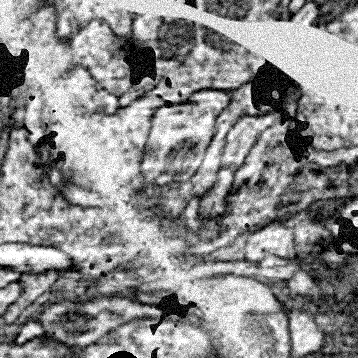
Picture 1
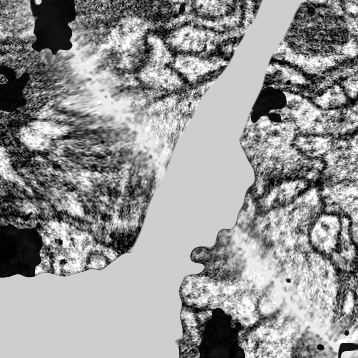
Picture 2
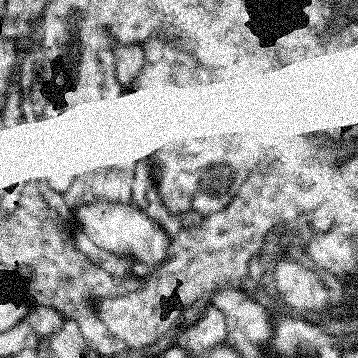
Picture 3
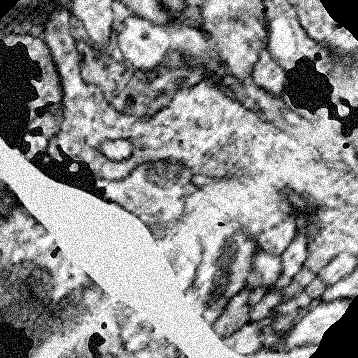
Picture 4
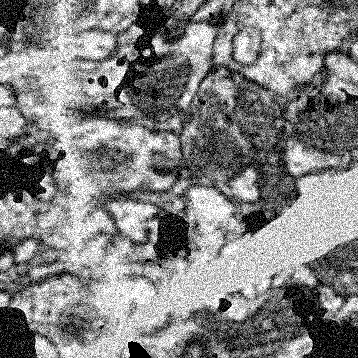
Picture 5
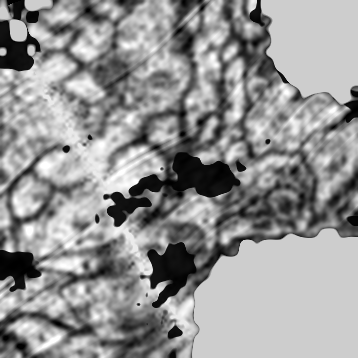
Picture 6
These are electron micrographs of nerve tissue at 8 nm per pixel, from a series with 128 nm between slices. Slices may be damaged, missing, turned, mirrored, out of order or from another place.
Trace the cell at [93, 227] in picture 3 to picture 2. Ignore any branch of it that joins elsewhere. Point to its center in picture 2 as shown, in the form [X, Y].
[286, 190]

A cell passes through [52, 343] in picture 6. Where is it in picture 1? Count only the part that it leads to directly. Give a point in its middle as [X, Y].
[33, 260]

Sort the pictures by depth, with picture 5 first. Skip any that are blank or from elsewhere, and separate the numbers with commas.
5, 2, 3, 4, 1, 6

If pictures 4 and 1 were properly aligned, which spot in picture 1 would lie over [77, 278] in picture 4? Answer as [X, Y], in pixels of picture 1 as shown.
[194, 67]

